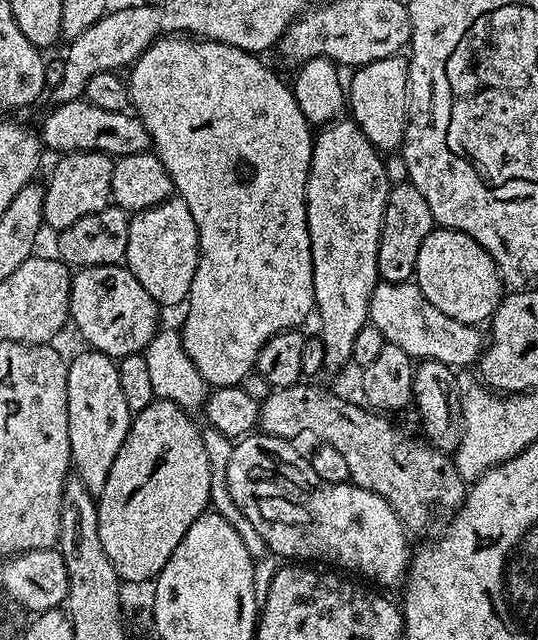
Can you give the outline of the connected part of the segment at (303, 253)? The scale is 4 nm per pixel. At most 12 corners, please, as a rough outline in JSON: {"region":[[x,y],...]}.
{"region":[[160,37],[138,118],[199,230],[212,388],[315,311],[313,127],[250,52]]}

